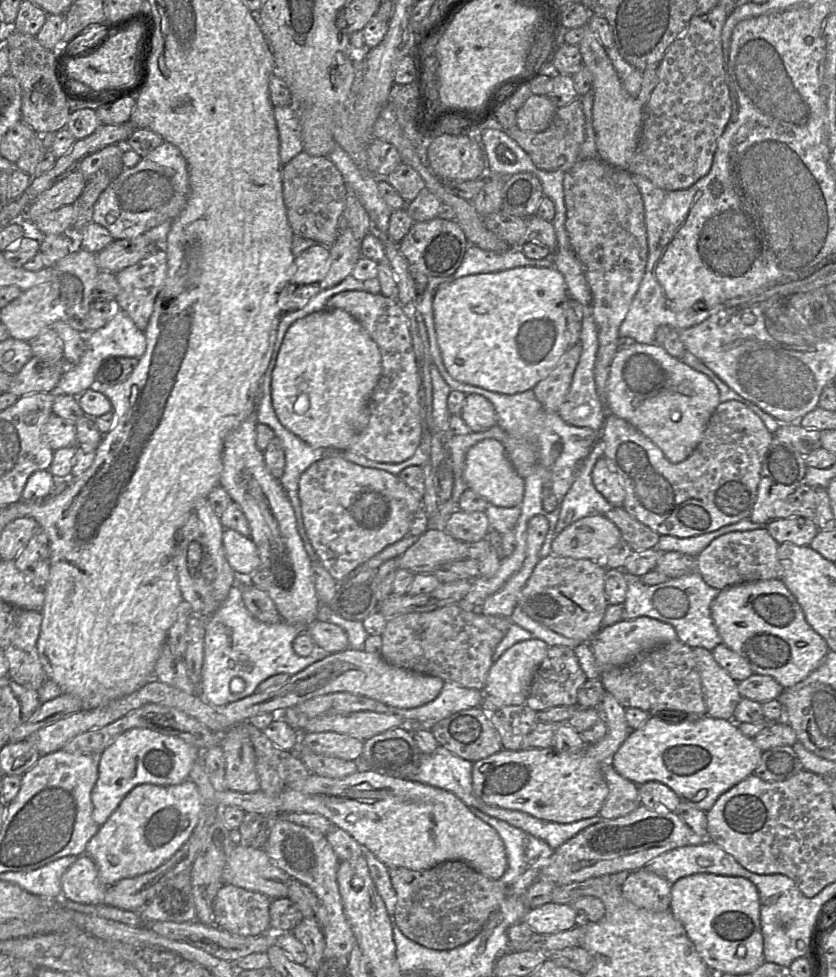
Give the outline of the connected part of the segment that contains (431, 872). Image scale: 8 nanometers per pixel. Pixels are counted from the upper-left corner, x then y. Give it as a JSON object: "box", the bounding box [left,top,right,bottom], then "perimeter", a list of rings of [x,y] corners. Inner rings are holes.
{"box":[389,860,507,950],"perimeter":[[[460,860],[446,861],[428,870],[389,868],[396,892],[395,920],[412,941],[434,950],[450,950],[471,941],[507,896],[500,879],[491,879]]]}

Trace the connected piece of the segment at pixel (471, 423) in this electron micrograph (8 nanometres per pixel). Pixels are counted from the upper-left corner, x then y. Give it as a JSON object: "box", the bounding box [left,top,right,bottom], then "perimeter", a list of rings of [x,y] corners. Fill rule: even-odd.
{"box":[460,394,497,432],"perimeter":[[[478,394],[466,396],[460,415],[472,432],[483,432],[497,425],[494,406]]]}

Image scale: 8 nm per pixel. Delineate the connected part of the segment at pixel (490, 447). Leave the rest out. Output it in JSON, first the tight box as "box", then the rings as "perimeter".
{"box":[463,438,524,507],"perimeter":[[[488,438],[473,445],[466,454],[463,478],[468,489],[482,496],[489,504],[498,507],[520,506],[524,497],[524,479],[512,466],[501,442]]]}

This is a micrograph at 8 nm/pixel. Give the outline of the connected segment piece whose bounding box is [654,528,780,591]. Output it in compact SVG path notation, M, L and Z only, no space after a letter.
M766 528L735 531L715 538L696 557L680 552L663 553L654 570L669 578L697 572L710 587L721 591L742 583L779 579L778 547L779 543L773 539Z

